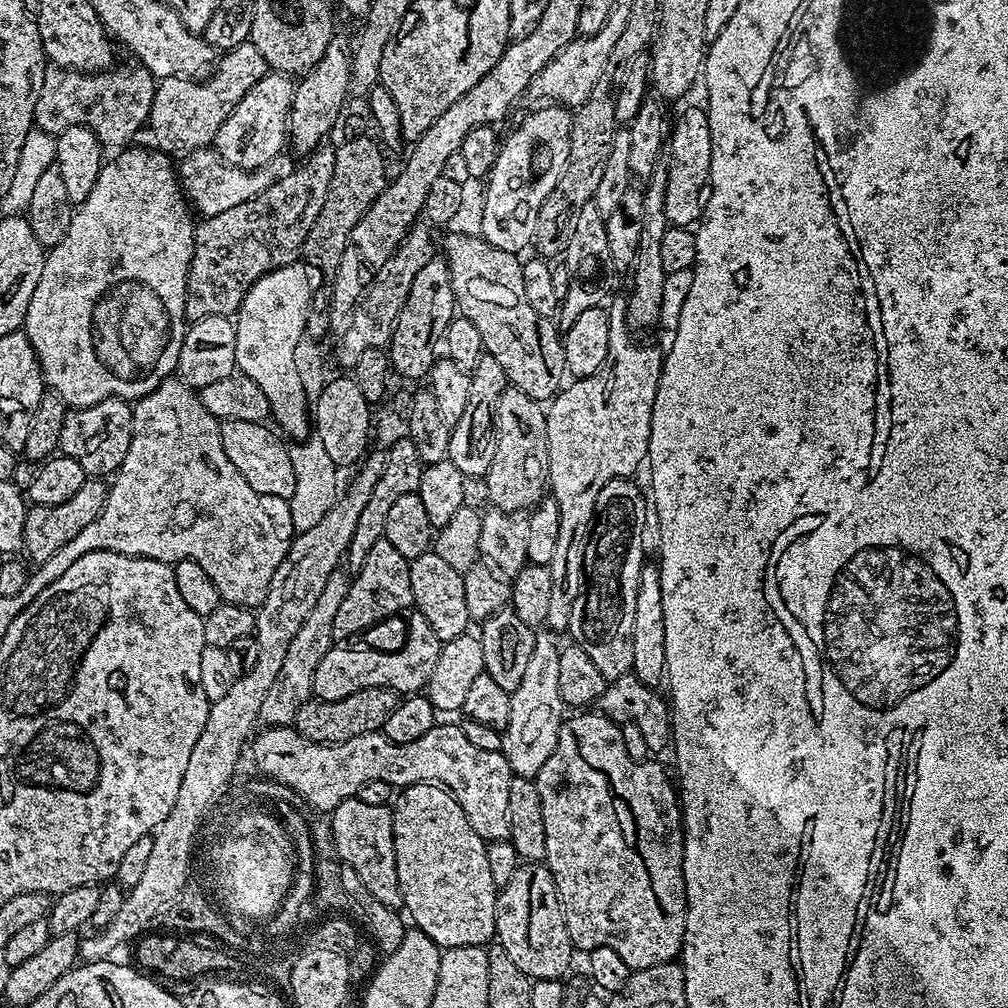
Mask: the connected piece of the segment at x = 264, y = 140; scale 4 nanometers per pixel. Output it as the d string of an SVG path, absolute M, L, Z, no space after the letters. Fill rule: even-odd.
M269 71L267 76L254 82L250 90L234 106L230 118L222 122L214 141L214 151L225 163L235 165L247 172L267 168L271 160L286 148L288 134L288 115L292 109L294 84L287 75Z

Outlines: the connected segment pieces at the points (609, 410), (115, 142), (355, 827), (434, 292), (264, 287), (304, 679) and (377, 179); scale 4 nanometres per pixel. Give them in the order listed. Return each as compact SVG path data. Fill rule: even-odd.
M620 298L608 308L610 346L604 365L594 374L573 379L572 385L569 383L561 387L546 408L548 488L558 502L559 515L558 542L554 549L554 558L547 564L550 578L554 578L554 582L550 589L546 628L553 634L567 633L574 602L578 602L578 594L584 585L584 551L588 534L592 531L592 522L596 518L596 503L598 494L602 494L602 486L617 478L631 477L638 462L648 456L654 398L658 394L658 382L664 361L661 349L659 352L648 344L635 344L632 341L633 329L626 318L627 305L627 299Z
M131 62L132 64L124 64L119 66L113 66L108 69L107 72L76 72L72 68L57 68L55 66L45 67L44 77L42 78L42 90L38 94L38 102L34 106L34 124L35 127L41 128L43 132L50 132L53 134L59 134L62 130L66 130L70 126L86 126L92 131L98 139L100 139L101 145L108 150L120 150L125 146L131 145L132 140L140 132L140 127L143 129L148 123L148 115L150 114L150 106L154 102L154 94L156 93L156 86L158 83L157 77L153 76L152 71L144 67L139 62Z
M358 799L344 800L330 813L334 830L334 846L341 864L355 870L362 886L382 902L382 906L403 909L402 886L398 882L398 866L394 854L393 809L388 804L370 806Z
M434 258L414 274L414 282L410 282L410 294L406 294L406 302L396 319L392 331L392 340L386 345L388 362L393 373L396 372L404 380L421 380L427 377L432 369L434 353L438 348L438 338L443 337L446 326L452 321L457 311L456 295L450 282L448 261Z
M295 262L258 278L234 316L237 369L262 386L271 419L280 423L279 431L292 442L310 436L310 401L302 390L298 370L294 370L294 346L305 339L304 327L314 295L307 270L303 263Z
M337 570L326 578L326 586L322 594L318 597L318 603L314 610L302 622L298 634L294 634L294 642L290 642L290 651L286 654L282 662L282 671L278 674L274 686L266 693L266 698L262 701L262 710L260 711L260 720L265 725L282 728L291 725L299 712L299 708L309 700L313 699L312 687L314 686L314 670L322 658L334 646L332 635L334 634L334 616L338 614L338 606L346 599L350 576L347 571Z
M368 134L356 136L352 140L343 141L336 148L333 178L330 180L329 189L326 190L325 201L322 203L322 208L315 218L314 224L310 226L305 242L300 248L299 255L309 265L317 264L320 268L328 268L332 264L333 267L339 261L341 252L343 252L344 247L348 244L354 226L358 226L358 222L364 217L368 207L384 192L386 187L386 176L384 180L384 156L380 153L381 145L375 139L372 141L370 137L371 135Z

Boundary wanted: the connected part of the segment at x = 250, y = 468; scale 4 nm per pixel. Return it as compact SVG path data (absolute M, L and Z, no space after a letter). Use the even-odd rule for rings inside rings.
M225 420L221 423L222 450L230 462L234 462L234 470L246 478L261 498L268 496L291 497L294 484L294 466L290 466L289 445L275 431L268 429L267 423L255 420Z

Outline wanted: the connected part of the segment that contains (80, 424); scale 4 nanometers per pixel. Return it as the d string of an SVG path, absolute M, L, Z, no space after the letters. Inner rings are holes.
M113 398L98 402L94 406L69 411L62 426L59 451L65 456L74 458L74 462L82 466L85 477L111 477L120 471L126 458L126 450L130 450L132 410L133 405L129 401Z

